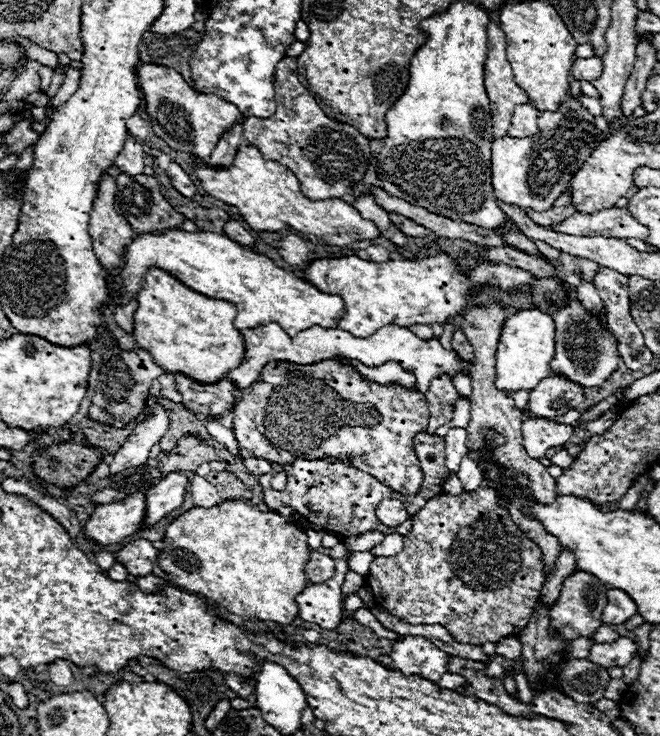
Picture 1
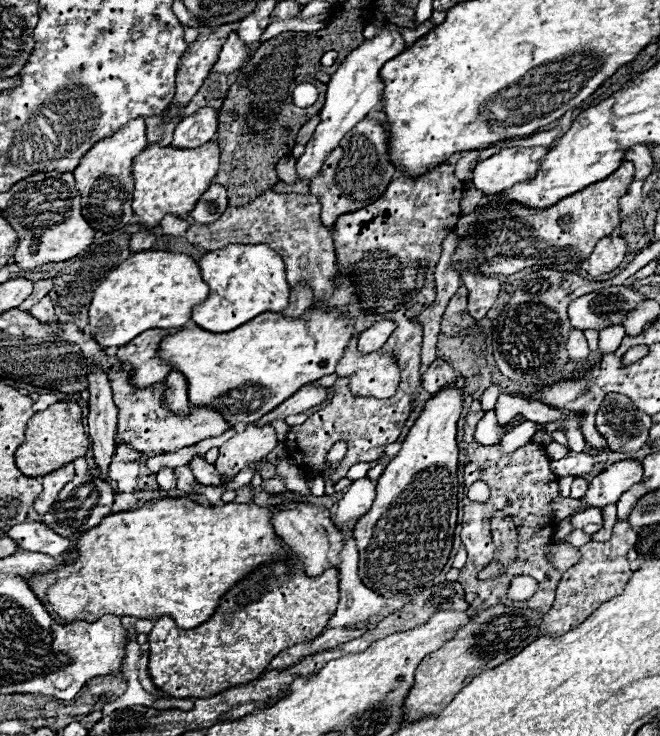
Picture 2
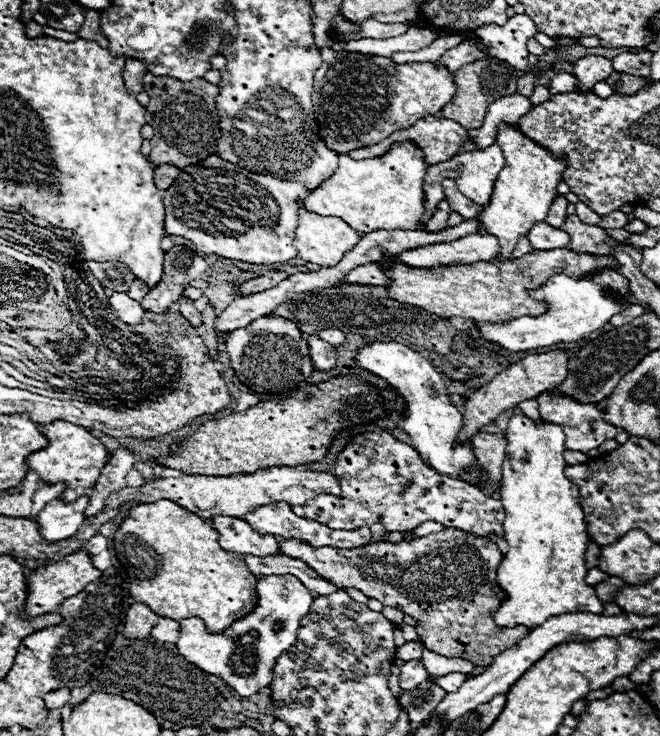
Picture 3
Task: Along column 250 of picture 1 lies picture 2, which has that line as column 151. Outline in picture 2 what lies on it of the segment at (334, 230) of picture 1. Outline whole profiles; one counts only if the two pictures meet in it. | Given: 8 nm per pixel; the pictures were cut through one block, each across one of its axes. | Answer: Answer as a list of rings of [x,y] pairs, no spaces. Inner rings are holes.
[[[216,142],[202,144],[200,148],[192,150],[178,150],[178,148],[160,148],[156,144],[148,146],[140,156],[136,156],[132,164],[132,178],[134,178],[134,192],[132,192],[132,208],[138,216],[138,224],[146,228],[154,228],[162,222],[166,214],[186,216],[196,206],[198,198],[204,190],[212,184],[212,178],[218,172],[220,164],[220,150]]]

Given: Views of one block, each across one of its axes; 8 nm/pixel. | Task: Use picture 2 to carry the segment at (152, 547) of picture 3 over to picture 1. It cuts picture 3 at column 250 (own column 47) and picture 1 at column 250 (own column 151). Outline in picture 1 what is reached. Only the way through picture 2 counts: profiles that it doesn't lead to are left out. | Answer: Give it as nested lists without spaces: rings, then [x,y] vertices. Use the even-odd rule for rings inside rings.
[[[226,500],[214,508],[192,508],[172,520],[164,532],[164,548],[158,554],[158,566],[168,576],[174,576],[170,578],[174,586],[182,588],[184,592],[204,596],[230,614],[248,620],[290,624],[298,616],[294,596],[308,584],[304,576],[308,552],[310,548],[306,534],[298,526],[284,520],[280,514],[260,512],[258,506],[248,500]]]

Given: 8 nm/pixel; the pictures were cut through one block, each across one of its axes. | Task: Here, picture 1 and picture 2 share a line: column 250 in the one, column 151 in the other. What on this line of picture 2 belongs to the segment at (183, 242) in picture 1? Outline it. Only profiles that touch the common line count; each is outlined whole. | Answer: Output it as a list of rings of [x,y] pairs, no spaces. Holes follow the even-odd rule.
[[[138,252],[124,260],[116,270],[112,270],[106,280],[94,290],[90,308],[88,308],[88,326],[90,334],[102,348],[124,346],[134,340],[138,334],[150,328],[182,328],[190,320],[190,312],[196,304],[202,304],[208,298],[208,284],[200,276],[200,268],[192,256],[172,254],[172,252]]]

